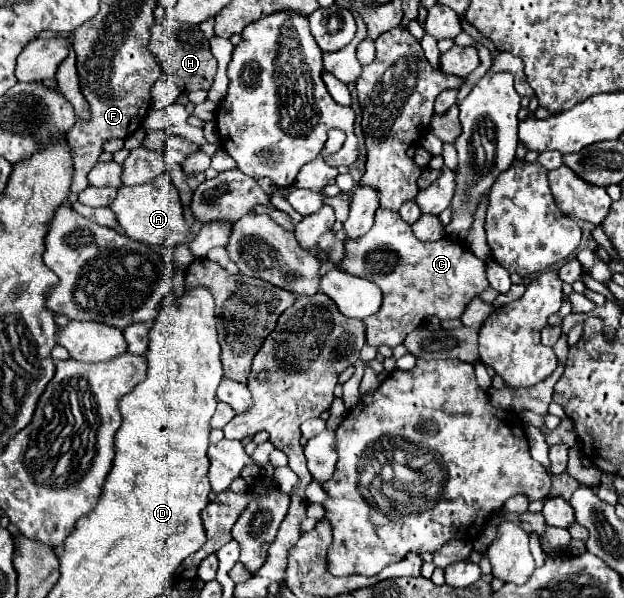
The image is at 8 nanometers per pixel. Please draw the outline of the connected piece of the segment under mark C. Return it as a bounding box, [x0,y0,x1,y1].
[341,209,487,347]

